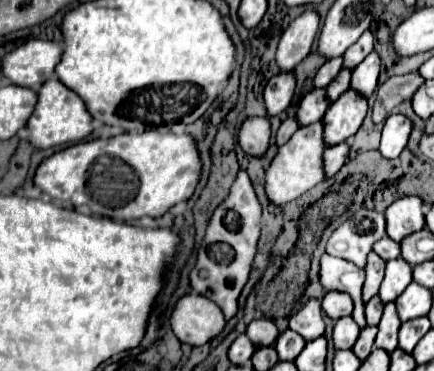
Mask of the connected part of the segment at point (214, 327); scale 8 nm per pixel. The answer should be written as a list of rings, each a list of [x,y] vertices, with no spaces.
[[[188,294],[180,298],[170,322],[180,342],[192,346],[202,346],[214,340],[226,328],[222,310],[210,298],[200,294]]]

